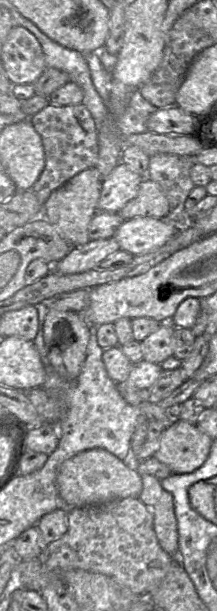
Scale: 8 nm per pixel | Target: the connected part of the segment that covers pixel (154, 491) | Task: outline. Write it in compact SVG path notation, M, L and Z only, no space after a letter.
M141 473L142 492L139 499L152 511L154 531L162 549L178 559L178 526L173 496L162 488L160 480Z

